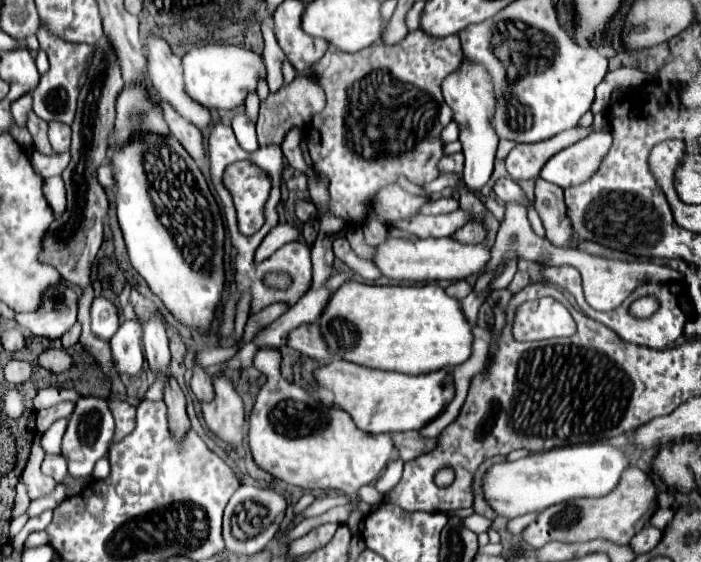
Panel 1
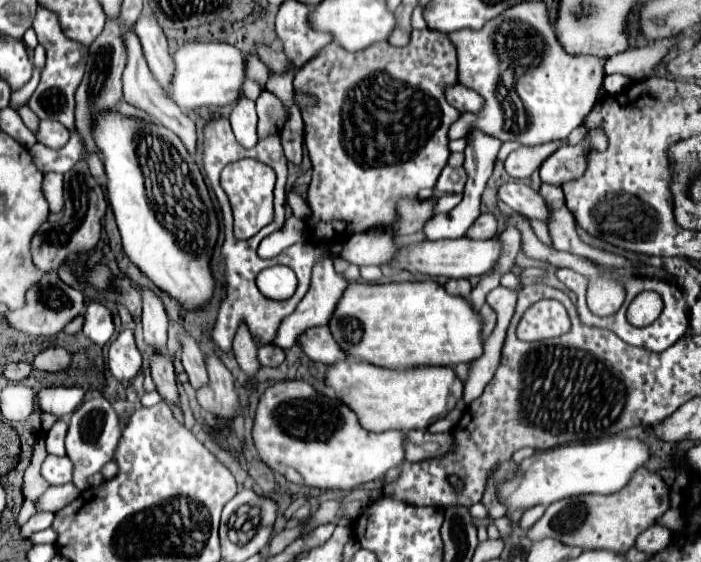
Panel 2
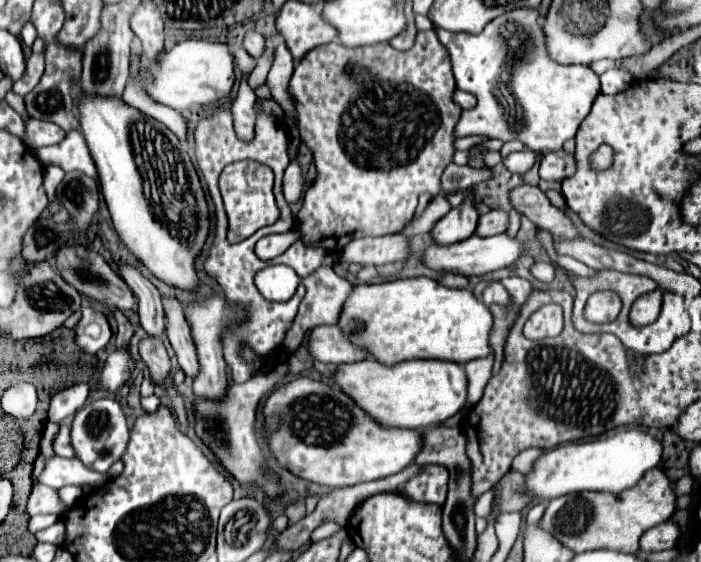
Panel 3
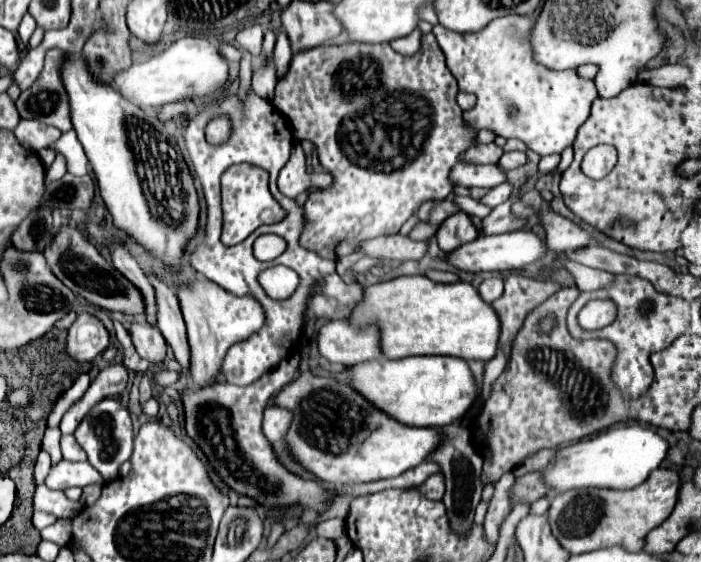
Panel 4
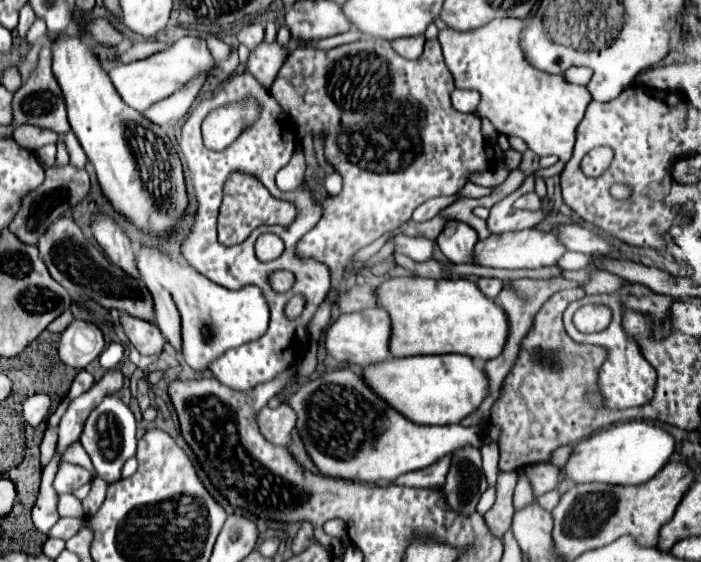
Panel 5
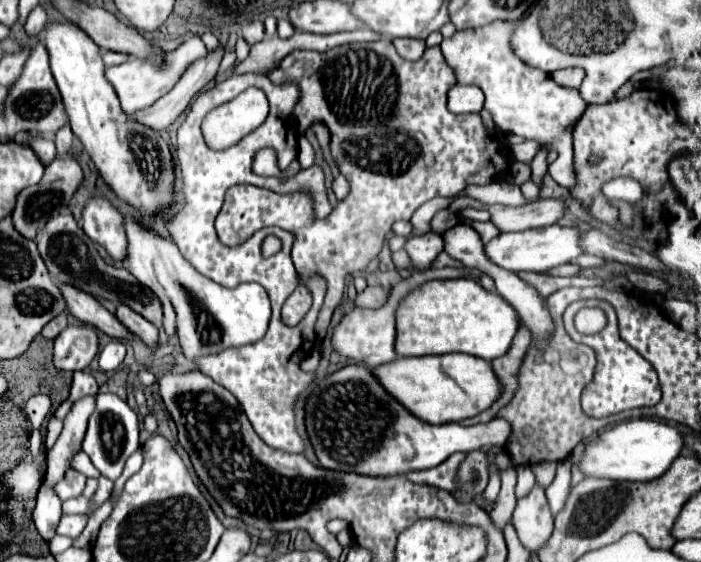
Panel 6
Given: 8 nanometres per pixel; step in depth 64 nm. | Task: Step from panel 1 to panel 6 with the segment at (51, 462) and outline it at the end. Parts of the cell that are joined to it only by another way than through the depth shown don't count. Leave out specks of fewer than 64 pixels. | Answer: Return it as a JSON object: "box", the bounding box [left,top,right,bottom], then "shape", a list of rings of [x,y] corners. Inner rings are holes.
{"box":[56,468,86,502],"shape":[[[70,468],[66,472],[66,478],[60,484],[56,484],[56,494],[62,502],[66,502],[70,498],[78,498],[84,492],[84,486],[86,486],[86,476]]]}

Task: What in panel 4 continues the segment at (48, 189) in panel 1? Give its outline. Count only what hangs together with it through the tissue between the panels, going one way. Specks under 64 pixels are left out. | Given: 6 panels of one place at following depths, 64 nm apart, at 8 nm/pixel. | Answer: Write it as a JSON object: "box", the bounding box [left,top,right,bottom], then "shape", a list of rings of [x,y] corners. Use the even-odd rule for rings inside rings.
{"box":[46,156,66,182],"shape":[[[56,156],[56,160],[52,162],[50,168],[46,168],[46,182],[52,182],[52,180],[58,180],[66,174],[66,160],[64,156]]]}

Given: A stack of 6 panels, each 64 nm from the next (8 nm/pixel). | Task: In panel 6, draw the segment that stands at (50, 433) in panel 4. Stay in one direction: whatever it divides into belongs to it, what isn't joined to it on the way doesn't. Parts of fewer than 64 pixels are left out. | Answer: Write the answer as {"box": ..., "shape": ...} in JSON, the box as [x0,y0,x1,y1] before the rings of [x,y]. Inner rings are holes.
{"box":[34,486,62,542],"shape":[[[42,486],[34,508],[34,524],[46,542],[50,542],[56,536],[56,526],[60,522],[60,516],[62,516],[62,502],[58,500],[54,490]]]}

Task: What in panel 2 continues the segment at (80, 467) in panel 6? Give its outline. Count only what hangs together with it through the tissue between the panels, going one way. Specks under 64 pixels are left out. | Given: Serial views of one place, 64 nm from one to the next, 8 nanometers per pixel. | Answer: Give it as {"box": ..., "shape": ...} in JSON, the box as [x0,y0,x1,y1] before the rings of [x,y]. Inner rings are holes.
{"box":[46,420,68,456],"shape":[[[58,420],[58,422],[50,428],[50,432],[48,432],[48,436],[46,436],[46,450],[48,450],[48,454],[66,456],[66,448],[64,448],[66,430],[68,430],[68,426],[66,426],[64,420]]]}

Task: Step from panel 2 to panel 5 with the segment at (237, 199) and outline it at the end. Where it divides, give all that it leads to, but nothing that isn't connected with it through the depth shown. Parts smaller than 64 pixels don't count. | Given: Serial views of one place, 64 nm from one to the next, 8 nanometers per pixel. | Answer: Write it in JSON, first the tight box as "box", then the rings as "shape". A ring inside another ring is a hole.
{"box":[218,174,298,246],"shape":[[[234,174],[224,186],[224,202],[218,216],[218,240],[224,246],[236,246],[244,242],[258,226],[264,224],[288,226],[296,220],[296,216],[298,216],[298,208],[294,208],[294,204],[276,200],[256,178]]]}

